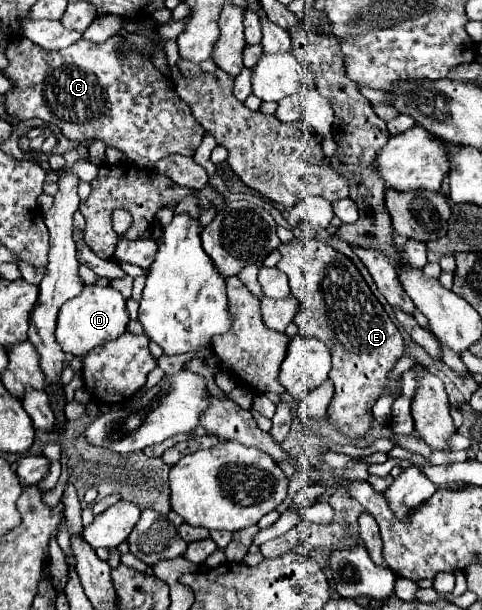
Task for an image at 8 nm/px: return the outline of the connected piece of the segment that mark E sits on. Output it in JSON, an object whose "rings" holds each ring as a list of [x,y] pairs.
{"rings":[[[320,241],[282,245],[278,251],[282,253],[282,259],[276,267],[288,275],[290,291],[300,301],[300,311],[294,319],[300,335],[320,339],[332,353],[330,381],[334,383],[334,397],[328,405],[328,421],[336,425],[342,435],[350,439],[362,439],[370,433],[370,427],[372,427],[370,409],[374,407],[378,397],[384,391],[402,389],[402,379],[390,381],[390,371],[394,369],[396,361],[404,353],[402,335],[398,327],[392,323],[392,319],[386,315],[382,305],[376,301],[366,281],[360,277],[358,269],[348,257],[344,257],[342,253],[334,251],[330,245],[320,243]]]}

